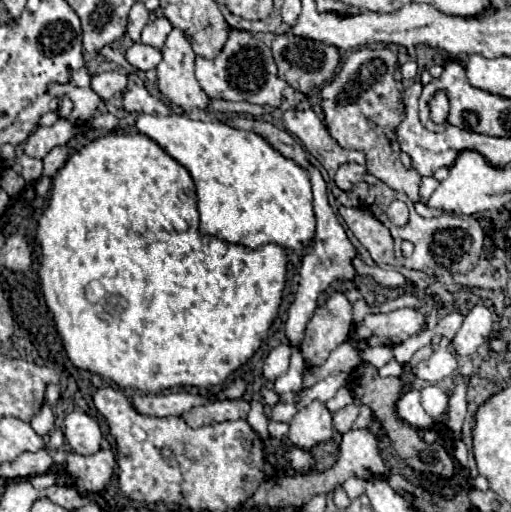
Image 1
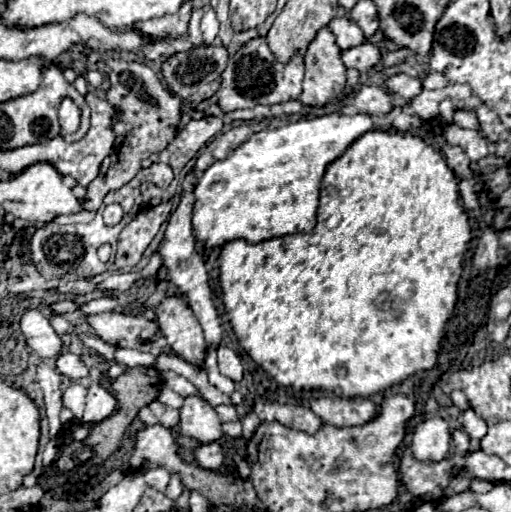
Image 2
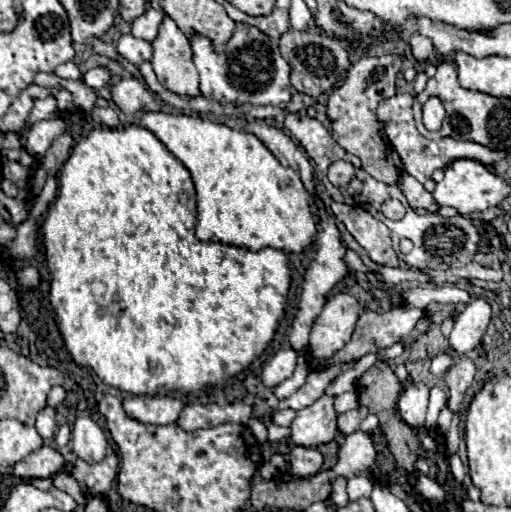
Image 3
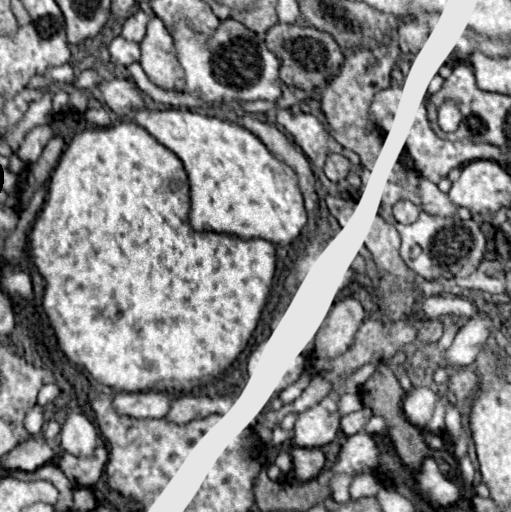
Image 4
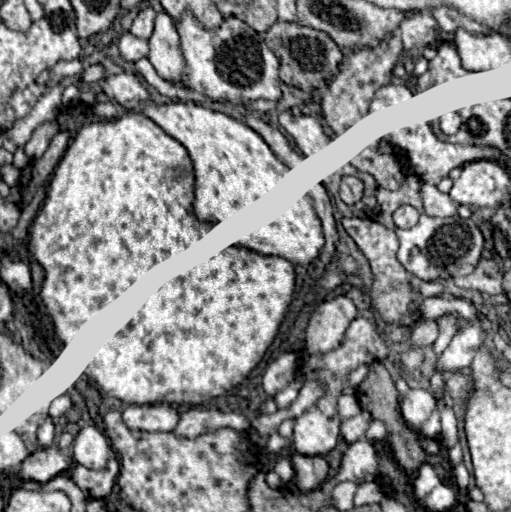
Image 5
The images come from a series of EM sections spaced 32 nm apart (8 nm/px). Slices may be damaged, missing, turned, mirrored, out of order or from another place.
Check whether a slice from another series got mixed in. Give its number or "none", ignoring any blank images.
none

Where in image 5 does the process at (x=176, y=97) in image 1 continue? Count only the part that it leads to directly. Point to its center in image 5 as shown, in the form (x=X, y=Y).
(x=165, y=54)

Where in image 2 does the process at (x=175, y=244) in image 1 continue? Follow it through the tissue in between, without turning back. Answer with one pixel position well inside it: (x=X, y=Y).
(x=351, y=298)

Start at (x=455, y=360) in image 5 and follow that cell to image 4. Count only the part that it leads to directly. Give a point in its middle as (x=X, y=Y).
(x=469, y=340)

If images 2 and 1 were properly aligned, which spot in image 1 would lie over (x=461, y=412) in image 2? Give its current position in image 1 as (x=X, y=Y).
(x=53, y=408)

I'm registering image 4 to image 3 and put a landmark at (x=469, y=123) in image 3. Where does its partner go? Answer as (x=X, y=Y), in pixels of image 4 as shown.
(x=486, y=123)

